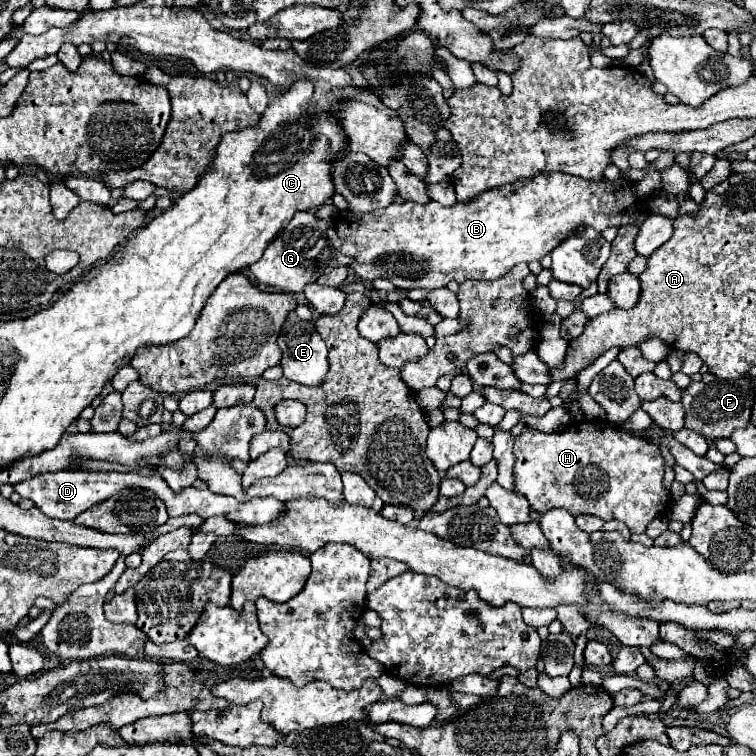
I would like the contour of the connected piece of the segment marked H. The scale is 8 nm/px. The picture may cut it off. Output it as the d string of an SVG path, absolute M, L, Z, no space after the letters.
M580 421L568 425L558 433L542 433L534 429L522 431L514 441L514 491L522 493L536 513L550 509L566 509L570 515L596 515L604 521L620 519L632 533L644 533L646 525L666 513L670 495L662 487L664 479L664 457L656 443L620 431L606 421Z

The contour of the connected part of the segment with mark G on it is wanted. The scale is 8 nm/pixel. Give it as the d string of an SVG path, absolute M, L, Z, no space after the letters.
M298 211L292 221L288 223L282 233L266 247L260 261L250 265L250 273L254 275L256 283L266 289L286 291L286 293L300 293L304 285L314 283L320 275L330 273L340 265L348 265L350 259L340 253L340 239L330 223L320 221L310 211Z

